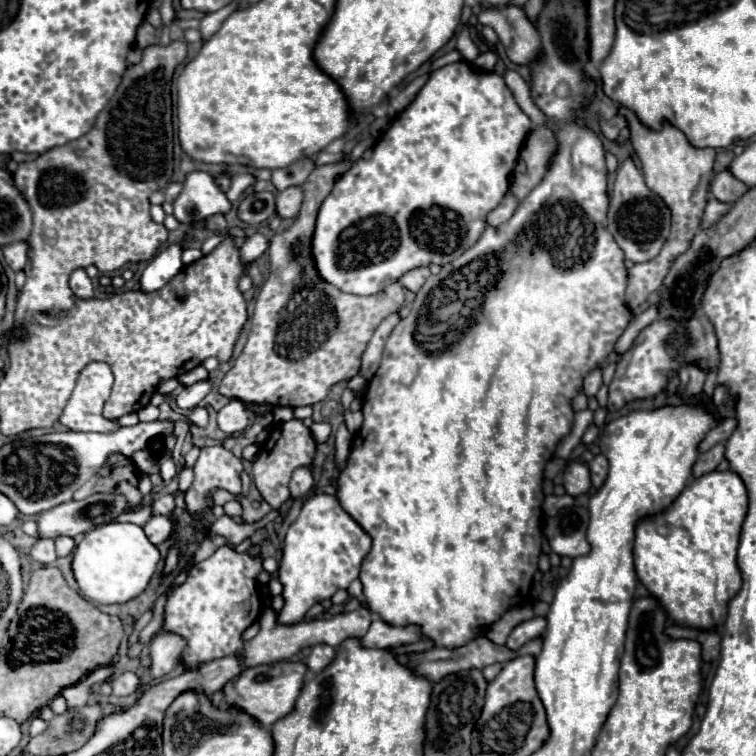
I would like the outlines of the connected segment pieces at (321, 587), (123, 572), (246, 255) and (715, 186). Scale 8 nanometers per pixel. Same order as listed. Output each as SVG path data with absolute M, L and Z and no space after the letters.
M316 494L300 510L298 518L288 526L284 548L278 564L278 580L282 584L284 608L278 612L278 624L298 624L306 612L336 590L348 588L358 578L360 564L370 550L370 536L352 520L334 496Z
M110 522L110 524L104 524L100 528L86 532L84 538L76 544L76 548L72 552L72 570L74 570L74 578L76 578L78 588L84 598L98 602L98 604L120 604L120 602L128 602L128 600L136 598L148 586L148 582L158 566L158 560L160 560L158 548L154 544L150 544L150 540L146 538L146 534L140 526L128 524L128 522Z
M258 232L258 234L250 236L250 238L242 244L242 248L240 248L242 262L244 262L244 264L250 264L250 262L254 262L258 256L262 256L266 250L268 250L268 238Z
M722 170L720 174L716 174L710 182L710 194L726 204L734 204L742 194L746 194L748 186L742 184L740 180L736 180L728 170Z

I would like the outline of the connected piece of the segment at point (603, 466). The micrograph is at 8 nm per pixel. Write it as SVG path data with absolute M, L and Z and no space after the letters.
M598 454L598 456L588 464L588 468L590 468L590 474L592 474L592 486L594 486L596 490L602 488L604 480L606 480L606 472L608 472L608 460L606 460L606 456Z

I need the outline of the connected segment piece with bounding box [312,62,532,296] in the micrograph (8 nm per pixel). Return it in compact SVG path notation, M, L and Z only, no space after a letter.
M454 62L448 66L442 66L434 72L430 72L430 78L414 98L414 102L390 124L390 128L384 132L384 136L378 140L374 146L374 152L370 158L360 158L332 188L328 198L322 202L318 218L316 218L316 228L312 236L312 260L314 268L318 268L318 276L326 280L328 284L334 284L342 292L358 294L358 296L370 296L382 292L382 288L388 288L390 284L398 282L406 272L420 268L420 266L430 266L438 264L444 266L458 256L462 256L466 250L470 250L486 230L486 216L502 202L510 188L510 174L514 170L518 152L532 128L530 118L520 110L516 104L512 92L508 90L506 82L502 76L494 72L478 72L474 70L468 62Z

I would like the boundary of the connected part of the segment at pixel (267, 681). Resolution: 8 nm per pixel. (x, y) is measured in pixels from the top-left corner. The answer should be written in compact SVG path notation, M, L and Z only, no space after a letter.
M276 662L276 664L248 668L240 676L224 684L222 688L224 704L226 708L238 708L246 712L258 724L262 724L264 728L270 728L278 718L286 716L294 708L294 702L300 694L304 672L306 672L306 666L300 662Z

